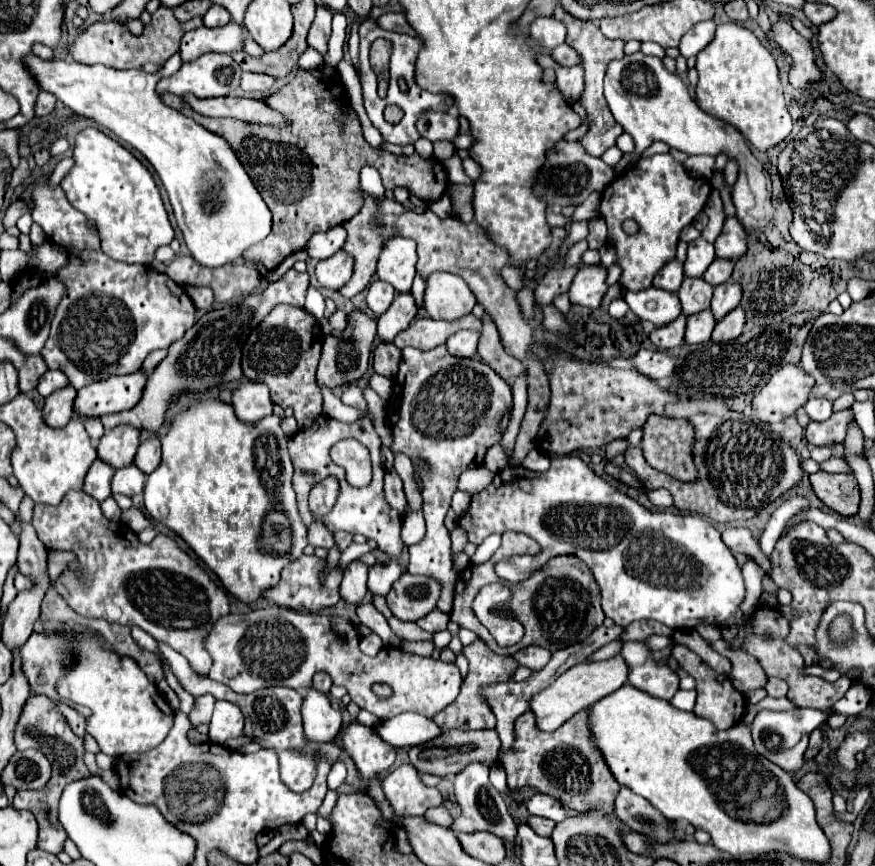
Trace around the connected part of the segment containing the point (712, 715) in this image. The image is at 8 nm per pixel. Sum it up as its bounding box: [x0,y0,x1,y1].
[672,644,746,730]

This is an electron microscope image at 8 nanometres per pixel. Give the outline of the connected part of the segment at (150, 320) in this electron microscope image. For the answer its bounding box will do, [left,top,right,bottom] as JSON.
[40,250,196,390]

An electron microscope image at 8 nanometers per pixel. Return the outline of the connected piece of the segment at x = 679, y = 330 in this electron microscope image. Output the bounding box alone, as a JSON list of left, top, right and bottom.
[650,314,686,350]

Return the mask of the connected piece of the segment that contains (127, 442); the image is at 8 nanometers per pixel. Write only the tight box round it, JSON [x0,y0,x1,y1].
[98,428,140,470]

